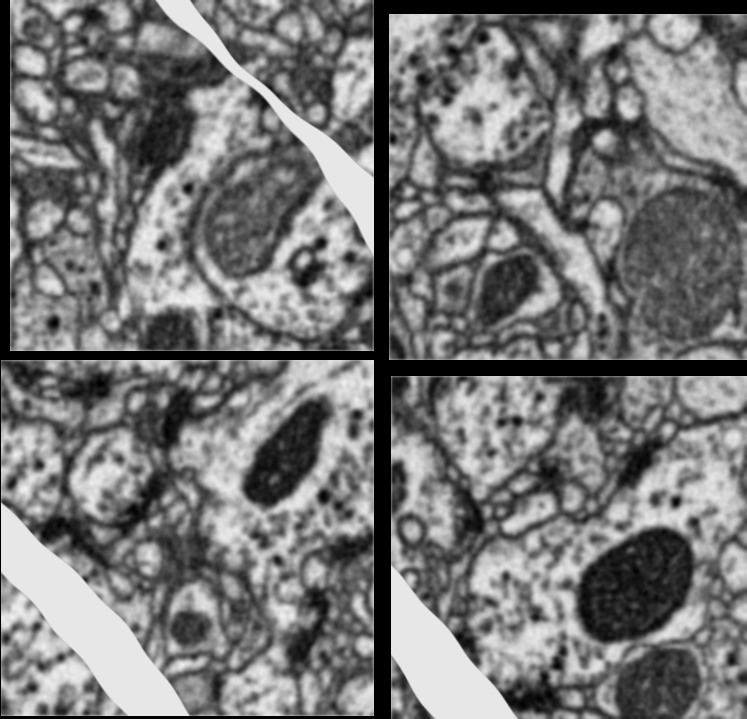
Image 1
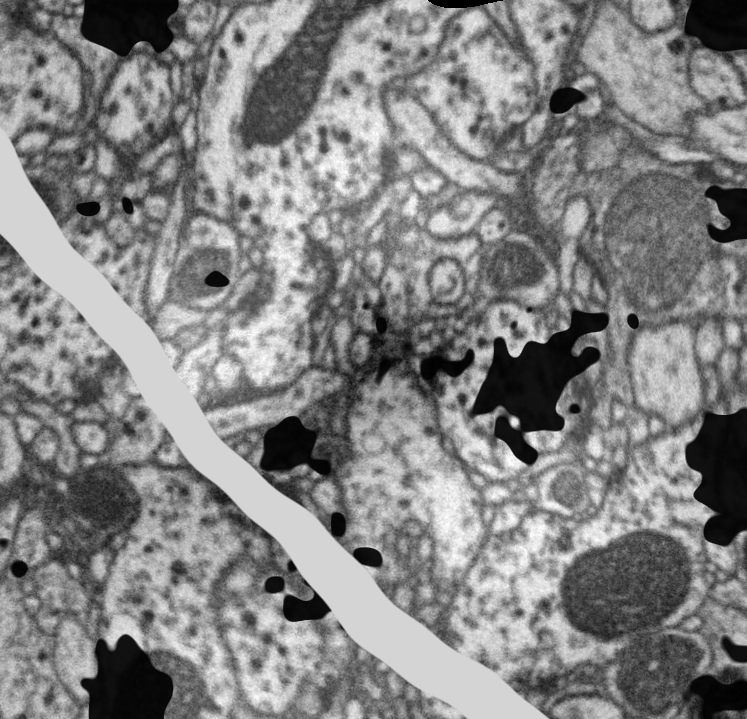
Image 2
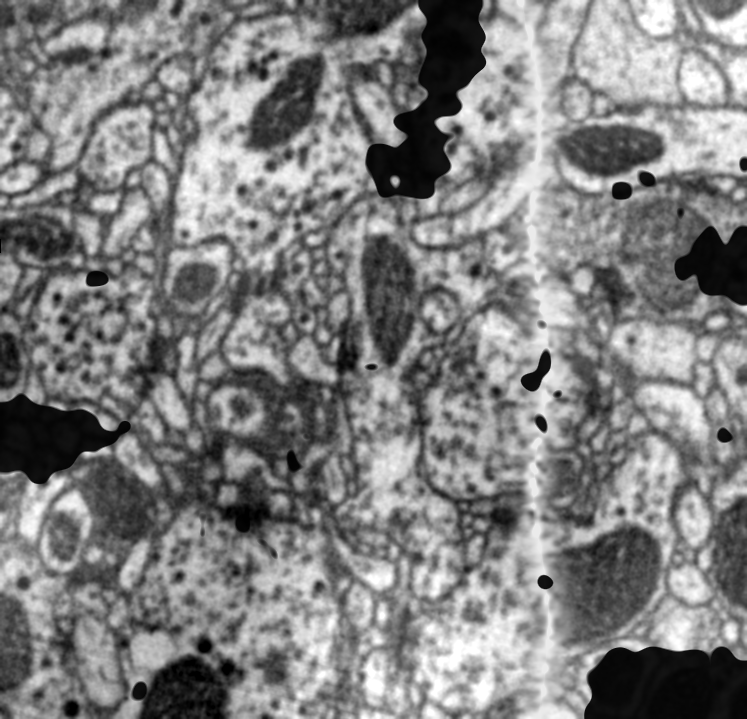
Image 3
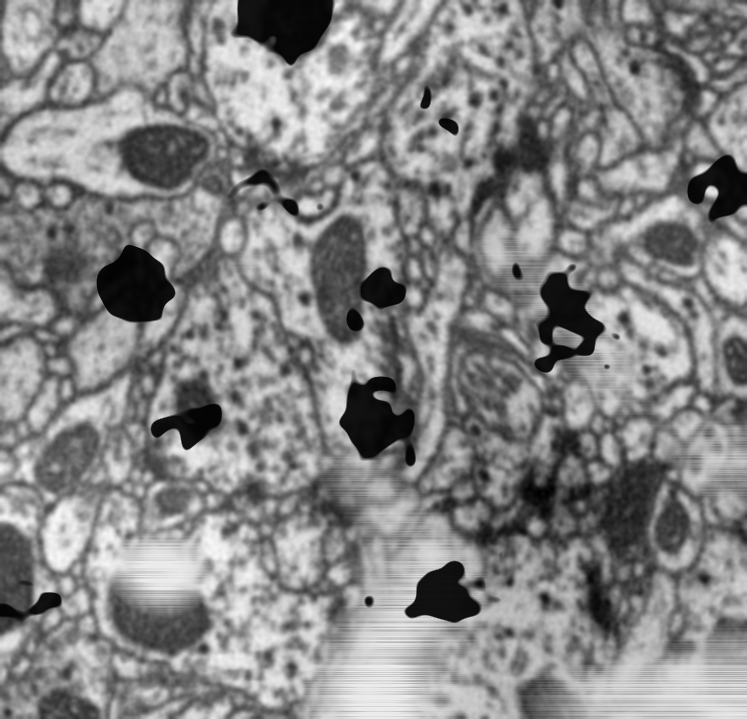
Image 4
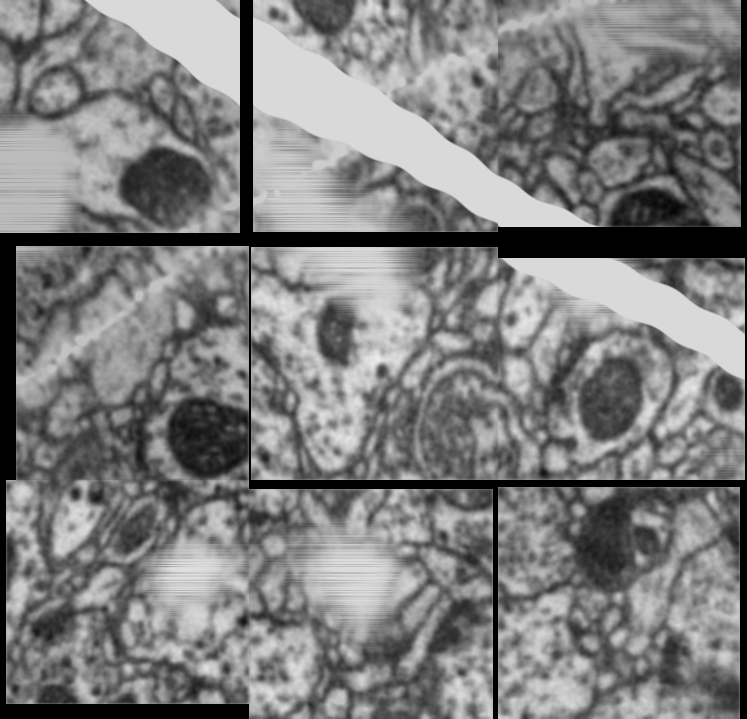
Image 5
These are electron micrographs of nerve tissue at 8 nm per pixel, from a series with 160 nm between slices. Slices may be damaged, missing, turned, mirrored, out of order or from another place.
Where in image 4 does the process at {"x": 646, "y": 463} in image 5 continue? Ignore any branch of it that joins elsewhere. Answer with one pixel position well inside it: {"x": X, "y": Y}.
{"x": 636, "y": 438}

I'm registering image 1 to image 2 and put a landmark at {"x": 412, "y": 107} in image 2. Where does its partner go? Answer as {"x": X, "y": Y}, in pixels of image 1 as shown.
{"x": 426, "y": 122}

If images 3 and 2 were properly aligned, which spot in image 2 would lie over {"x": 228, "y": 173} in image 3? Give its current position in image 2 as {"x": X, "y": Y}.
{"x": 245, "y": 149}

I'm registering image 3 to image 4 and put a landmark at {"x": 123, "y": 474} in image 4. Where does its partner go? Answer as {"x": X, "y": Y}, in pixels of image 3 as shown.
{"x": 627, "y": 453}

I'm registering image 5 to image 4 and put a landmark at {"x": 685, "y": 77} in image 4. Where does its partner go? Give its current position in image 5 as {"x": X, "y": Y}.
{"x": 692, "y": 57}

